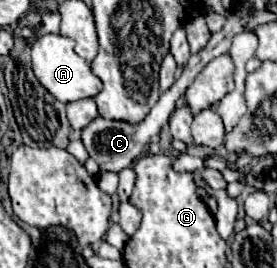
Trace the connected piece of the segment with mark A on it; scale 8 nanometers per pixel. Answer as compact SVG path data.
M43 35L31 47L31 61L33 61L35 77L61 103L95 97L103 89L101 79L91 73L89 63L83 57L79 57L73 47L75 47L75 43L61 35Z

